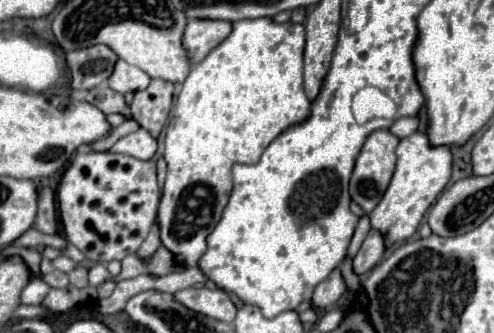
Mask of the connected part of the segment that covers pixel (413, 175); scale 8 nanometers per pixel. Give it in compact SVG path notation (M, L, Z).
M417 131L399 141L397 167L395 167L393 179L391 179L381 203L373 209L373 213L369 213L371 227L379 229L383 233L387 247L393 243L399 243L401 239L411 237L417 231L417 227L423 219L423 213L433 205L433 201L439 197L439 193L449 183L451 163L453 163L451 147L449 145L433 147L429 143L427 133Z

